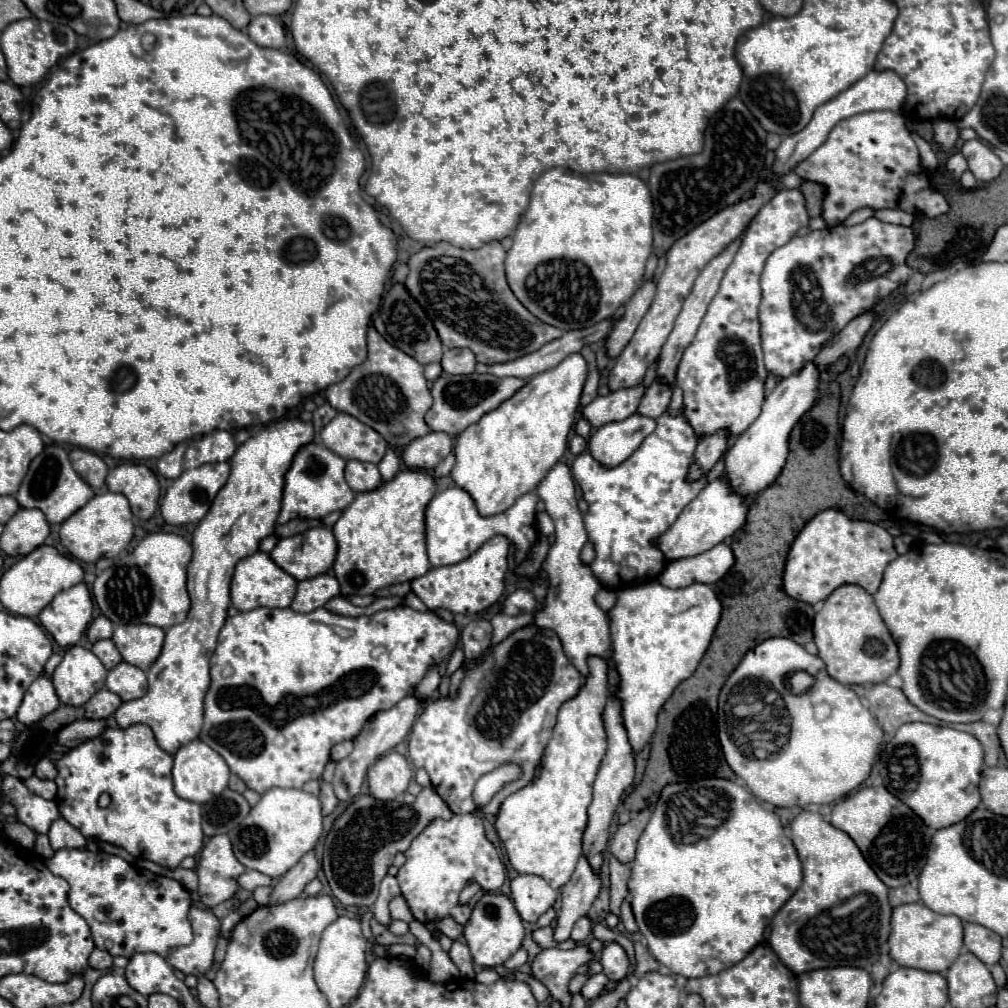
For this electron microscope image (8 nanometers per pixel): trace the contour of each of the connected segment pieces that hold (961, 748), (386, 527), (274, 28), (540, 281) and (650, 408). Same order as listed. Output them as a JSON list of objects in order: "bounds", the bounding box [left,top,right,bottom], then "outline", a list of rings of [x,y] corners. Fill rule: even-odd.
[{"bounds":[880,723,982,829],"outline":[[[928,723],[902,725],[880,755],[880,775],[886,789],[904,801],[930,829],[964,821],[980,805],[978,781],[982,767],[982,745],[974,735]]]},{"bounds":[332,469,436,597],"outline":[[[406,469],[392,481],[382,483],[380,489],[358,493],[344,509],[332,527],[338,541],[332,571],[344,597],[372,595],[382,587],[414,581],[430,569],[424,543],[424,509],[432,499],[434,489],[436,483],[430,473]]]},{"bounds":[246,15,284,49],"outline":[[[258,15],[246,27],[246,33],[256,45],[280,49],[284,45],[284,29],[272,15]]]},{"bounds":[506,167,652,331],"outline":[[[554,167],[544,171],[538,181],[534,183],[532,195],[530,195],[530,205],[524,213],[524,217],[520,219],[518,229],[514,231],[514,243],[512,249],[506,255],[506,279],[508,285],[512,289],[512,293],[518,297],[518,301],[540,321],[558,327],[562,331],[570,331],[570,329],[582,329],[582,327],[590,327],[596,325],[602,319],[608,319],[616,313],[616,309],[620,305],[624,305],[634,291],[640,287],[642,275],[644,275],[644,267],[648,257],[652,255],[652,197],[648,187],[644,185],[644,181],[640,181],[634,175],[610,175],[610,173],[598,173],[598,175],[572,175],[572,173],[564,173],[562,169]]]},{"bounds":[636,381,672,419],"outline":[[[654,381],[654,383],[648,387],[646,395],[642,397],[642,401],[640,401],[636,413],[638,413],[638,415],[644,415],[644,417],[652,417],[652,419],[660,417],[660,415],[666,411],[666,405],[668,405],[668,401],[670,401],[670,393],[672,393],[672,391],[670,391],[668,385],[660,385],[658,381]]]}]

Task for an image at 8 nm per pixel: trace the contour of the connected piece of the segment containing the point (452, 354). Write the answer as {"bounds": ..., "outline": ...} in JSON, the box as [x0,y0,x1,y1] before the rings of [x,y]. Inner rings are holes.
{"bounds":[442,349,476,375],"outline":[[[448,349],[442,357],[442,369],[450,375],[468,375],[476,367],[476,357],[470,349]]]}

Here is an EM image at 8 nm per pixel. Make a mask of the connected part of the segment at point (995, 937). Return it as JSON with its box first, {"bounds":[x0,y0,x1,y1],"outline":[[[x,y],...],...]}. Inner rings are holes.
{"bounds":[964,923,1002,965],"outline":[[[976,923],[964,925],[964,945],[986,965],[994,965],[1000,961],[1002,937],[982,925]]]}

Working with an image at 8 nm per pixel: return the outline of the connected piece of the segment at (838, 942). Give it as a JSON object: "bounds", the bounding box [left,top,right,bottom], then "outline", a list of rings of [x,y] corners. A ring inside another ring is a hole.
{"bounds":[768,811,892,975],"outline":[[[802,811],[790,823],[790,831],[790,839],[802,861],[804,881],[774,915],[772,933],[768,939],[770,947],[796,975],[822,967],[874,965],[886,949],[890,935],[892,907],[888,903],[888,887],[870,869],[854,841],[850,841],[850,837],[846,837],[846,833],[840,829],[826,823],[820,813]],[[856,895],[866,895],[866,903],[848,917],[840,917],[848,923],[836,923],[830,909]]]}

